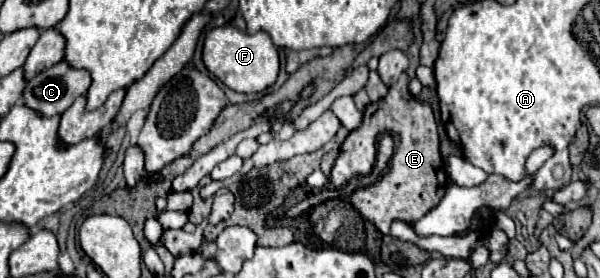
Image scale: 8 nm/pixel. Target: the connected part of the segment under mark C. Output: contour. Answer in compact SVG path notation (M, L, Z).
M58 62L28 80L22 92L22 104L36 110L40 116L58 116L68 110L88 86L90 74L86 70L74 70L66 62Z

